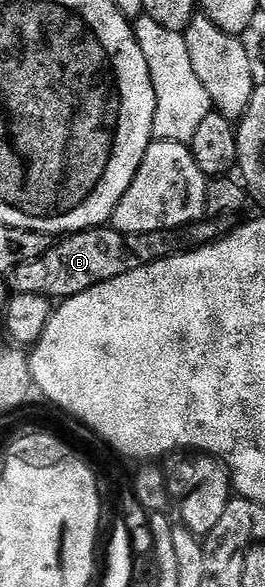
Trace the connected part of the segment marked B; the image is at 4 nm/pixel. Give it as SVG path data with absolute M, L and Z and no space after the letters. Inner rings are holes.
M99 227L93 230L79 231L55 243L40 260L20 265L16 271L19 294L44 294L49 298L60 296L68 299L72 295L94 287L98 283L107 282L125 272L134 271L148 263L170 258L183 249L181 233L172 230L160 232L124 234L118 230Z

